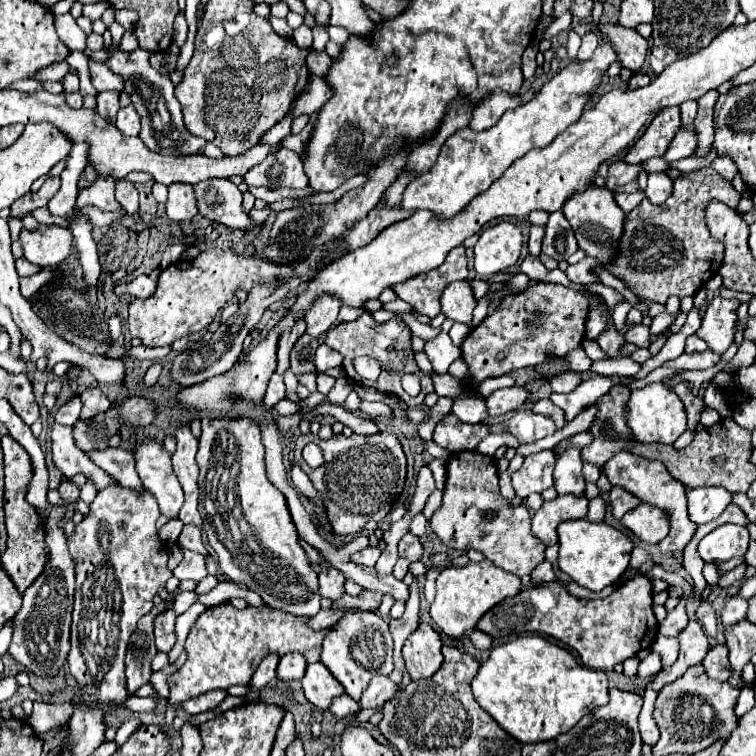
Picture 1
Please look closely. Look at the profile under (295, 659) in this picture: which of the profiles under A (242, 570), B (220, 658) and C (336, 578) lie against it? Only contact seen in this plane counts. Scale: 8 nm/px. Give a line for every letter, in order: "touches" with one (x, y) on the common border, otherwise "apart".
A: apart
B: touches (296, 652)
C: apart

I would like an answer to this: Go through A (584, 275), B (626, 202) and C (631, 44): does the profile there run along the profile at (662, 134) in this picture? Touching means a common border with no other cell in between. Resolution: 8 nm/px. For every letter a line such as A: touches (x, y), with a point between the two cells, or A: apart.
A: apart
B: apart
C: apart

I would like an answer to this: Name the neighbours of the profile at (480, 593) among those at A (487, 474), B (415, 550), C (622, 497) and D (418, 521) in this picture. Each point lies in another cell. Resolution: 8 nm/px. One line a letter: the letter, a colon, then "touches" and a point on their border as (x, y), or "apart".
A: touches (501, 568)
B: apart
C: apart
D: apart

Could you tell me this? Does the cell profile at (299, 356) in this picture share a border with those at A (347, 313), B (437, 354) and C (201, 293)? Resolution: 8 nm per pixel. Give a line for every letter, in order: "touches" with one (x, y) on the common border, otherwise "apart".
A: apart
B: apart
C: apart

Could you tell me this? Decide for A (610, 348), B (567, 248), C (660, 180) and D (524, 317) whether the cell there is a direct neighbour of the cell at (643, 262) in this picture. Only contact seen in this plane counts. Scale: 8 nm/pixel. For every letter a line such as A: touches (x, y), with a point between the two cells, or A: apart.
A: apart
B: apart
C: touches (664, 201)
D: apart

